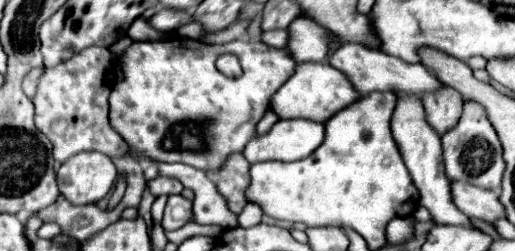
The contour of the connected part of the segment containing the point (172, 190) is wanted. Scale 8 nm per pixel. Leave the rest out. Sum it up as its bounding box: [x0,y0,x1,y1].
[146,176,184,196]

